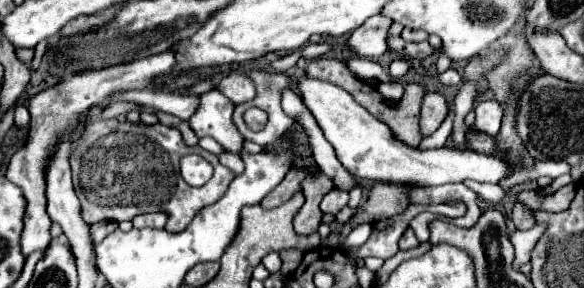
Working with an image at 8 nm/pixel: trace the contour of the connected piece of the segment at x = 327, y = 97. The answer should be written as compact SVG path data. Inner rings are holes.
M298 78L294 84L306 108L314 114L316 122L324 130L326 140L334 146L336 158L354 180L418 184L418 186L438 186L438 184L464 182L464 180L496 184L512 170L510 164L504 164L494 156L486 156L470 150L458 150L446 146L436 150L410 148L394 140L390 128L384 122L376 120L346 90L318 78Z

